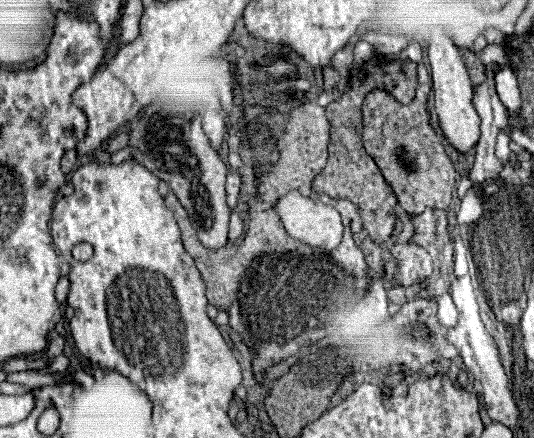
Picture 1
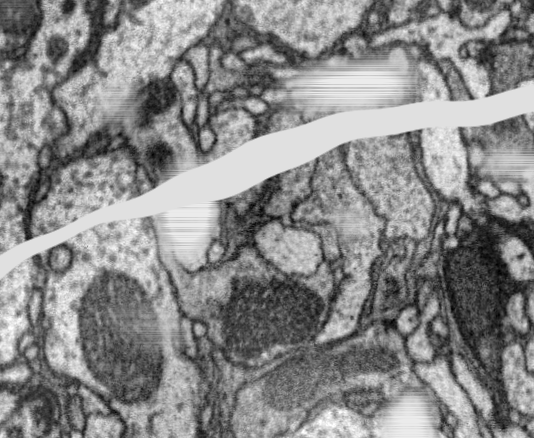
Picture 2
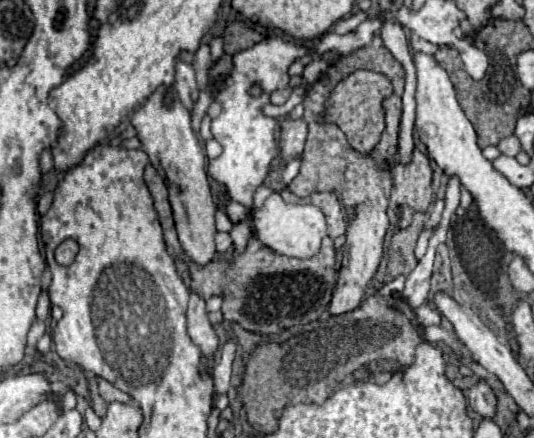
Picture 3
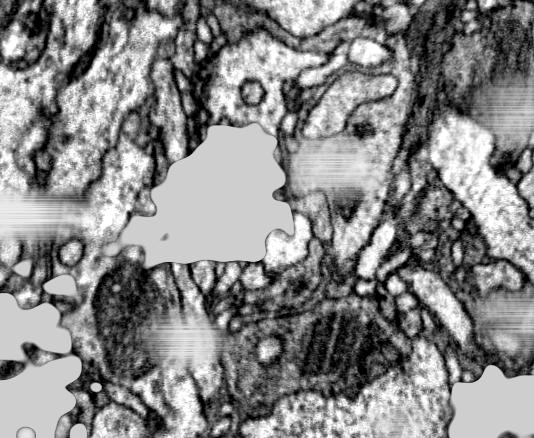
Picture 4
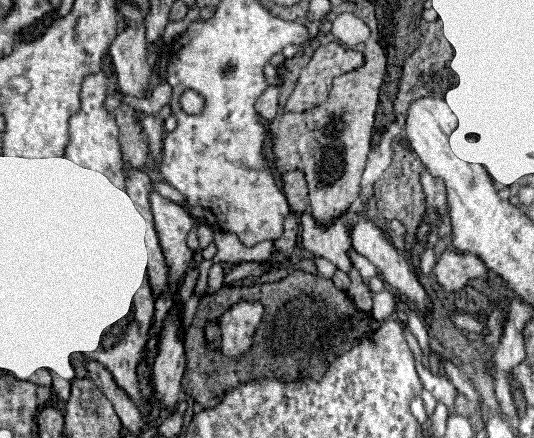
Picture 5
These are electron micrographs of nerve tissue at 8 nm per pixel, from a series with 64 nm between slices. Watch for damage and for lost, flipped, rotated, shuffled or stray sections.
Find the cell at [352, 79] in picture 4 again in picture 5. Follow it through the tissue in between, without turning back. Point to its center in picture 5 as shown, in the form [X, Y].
[328, 62]

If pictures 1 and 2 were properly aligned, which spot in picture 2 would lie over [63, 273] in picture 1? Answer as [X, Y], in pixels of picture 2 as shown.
[40, 281]

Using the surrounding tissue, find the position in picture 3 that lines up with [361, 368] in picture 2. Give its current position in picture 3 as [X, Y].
[375, 342]

